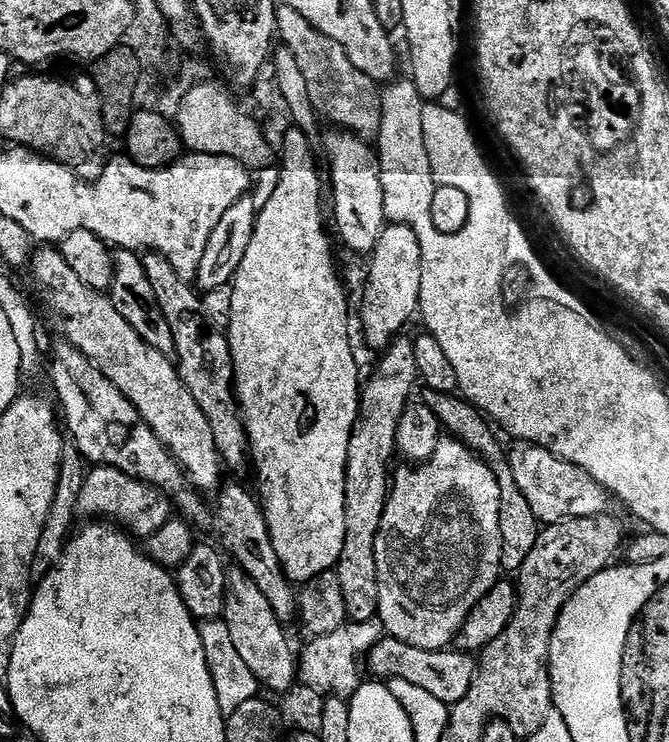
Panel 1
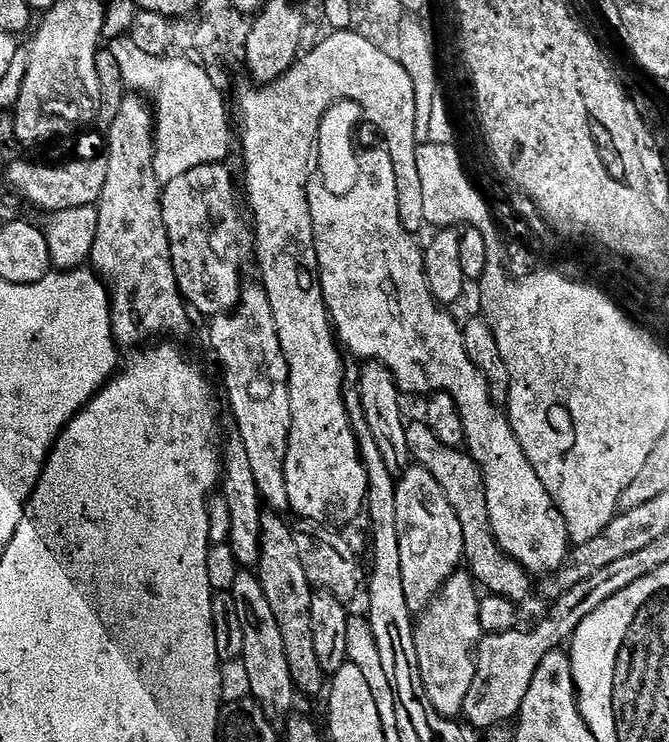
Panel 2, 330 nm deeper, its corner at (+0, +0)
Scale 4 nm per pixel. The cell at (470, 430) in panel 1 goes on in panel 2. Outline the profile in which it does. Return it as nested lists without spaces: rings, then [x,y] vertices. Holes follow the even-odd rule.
[[[423,422],[408,424],[406,442],[410,446],[413,461],[419,467],[430,470],[434,478],[438,478],[438,486],[442,486],[446,498],[450,498],[450,506],[454,506],[454,514],[458,514],[464,543],[463,563],[472,579],[485,593],[509,599],[519,606],[523,605],[523,600],[528,600],[532,596],[534,577],[498,546],[490,524],[490,506],[486,502],[484,472],[478,466],[478,462],[473,456],[468,455],[467,451],[446,446],[446,442],[442,442],[442,438],[438,438],[438,434],[434,434],[434,430],[430,430],[430,426]]]

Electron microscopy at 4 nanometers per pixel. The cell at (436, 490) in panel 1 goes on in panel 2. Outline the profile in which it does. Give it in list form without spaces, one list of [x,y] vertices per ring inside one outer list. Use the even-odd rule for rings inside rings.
[[[458,570],[444,584],[440,595],[432,600],[432,605],[419,613],[414,624],[418,666],[422,670],[422,682],[430,698],[430,707],[449,718],[463,713],[466,694],[470,694],[470,686],[474,682],[476,657],[482,639],[479,622],[481,599],[476,581],[467,571]]]

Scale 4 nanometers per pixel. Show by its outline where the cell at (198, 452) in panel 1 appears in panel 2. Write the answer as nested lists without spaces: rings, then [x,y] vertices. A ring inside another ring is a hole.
[[[241,570],[234,580],[231,590],[234,602],[238,605],[238,618],[242,622],[242,634],[246,634],[242,650],[247,675],[250,677],[251,699],[262,706],[266,718],[280,726],[293,715],[292,703],[298,700],[296,684],[290,674],[290,662],[286,662],[286,645],[282,642],[282,629],[274,619],[274,609],[262,590],[259,575],[252,570]]]

